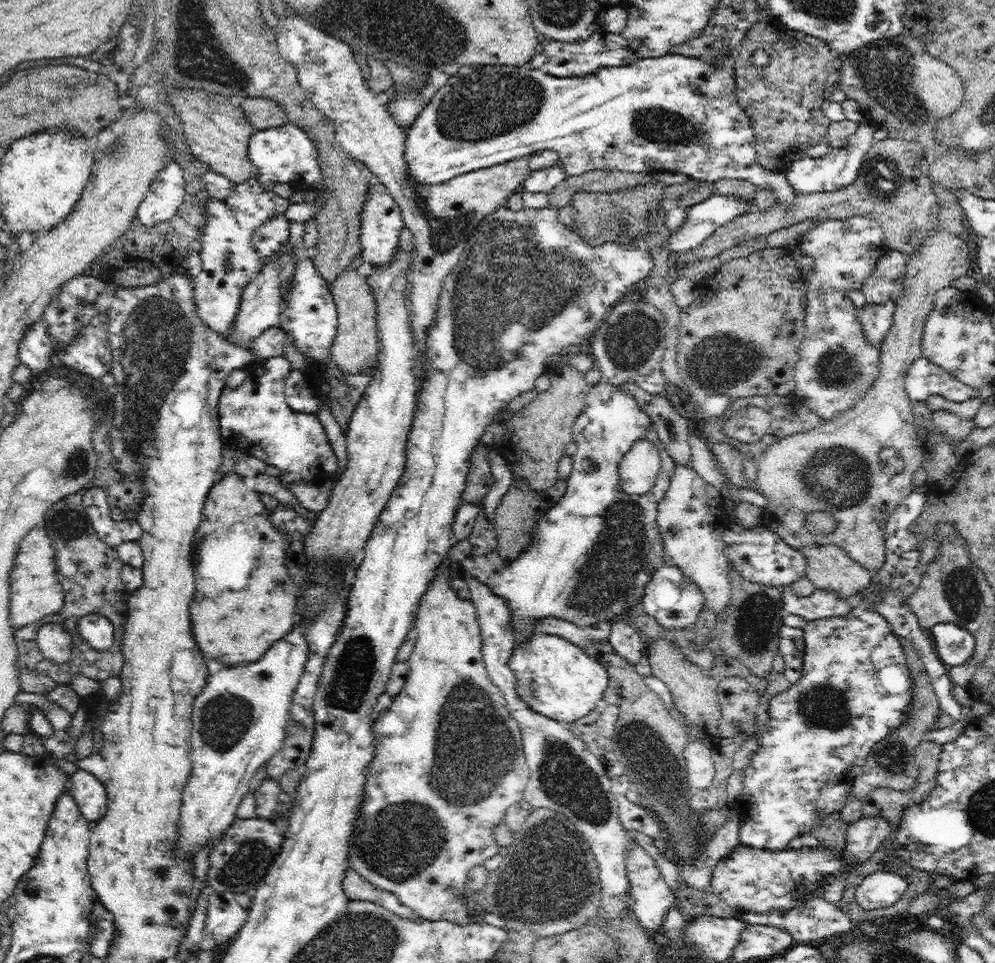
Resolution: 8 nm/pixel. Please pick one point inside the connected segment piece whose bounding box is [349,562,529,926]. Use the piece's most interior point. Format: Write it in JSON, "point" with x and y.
{"point":[448,763]}

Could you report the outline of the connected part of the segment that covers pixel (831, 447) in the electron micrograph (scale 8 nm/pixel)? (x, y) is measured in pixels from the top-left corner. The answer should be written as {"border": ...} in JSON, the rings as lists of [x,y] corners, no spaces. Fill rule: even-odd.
{"border":[[[937,225],[932,232],[928,236],[924,236],[924,240],[916,246],[916,250],[908,257],[907,265],[905,266],[905,279],[904,279],[904,290],[902,291],[902,296],[900,296],[900,300],[896,302],[895,312],[893,315],[893,322],[888,332],[880,350],[881,362],[880,362],[880,375],[878,379],[858,402],[854,404],[852,408],[848,408],[845,412],[840,412],[836,414],[835,418],[832,420],[821,420],[821,423],[812,430],[808,430],[809,432],[798,432],[797,434],[782,438],[780,441],[772,444],[768,448],[768,450],[764,451],[760,458],[758,458],[757,462],[757,478],[754,483],[754,487],[762,493],[767,500],[767,505],[765,509],[770,514],[770,518],[772,518],[771,522],[768,522],[767,528],[774,531],[774,533],[778,534],[781,539],[786,541],[786,544],[790,545],[793,549],[798,549],[799,551],[804,548],[806,545],[819,545],[819,544],[835,544],[836,546],[844,549],[848,556],[851,559],[854,559],[856,562],[862,564],[862,566],[866,567],[869,571],[875,573],[885,561],[885,526],[888,520],[888,517],[896,510],[896,507],[900,502],[902,502],[913,490],[912,476],[914,476],[914,472],[916,472],[917,468],[923,466],[924,460],[924,452],[923,446],[918,437],[917,427],[915,424],[915,416],[913,415],[912,410],[912,401],[908,398],[907,392],[904,391],[904,378],[906,376],[906,372],[908,367],[918,358],[922,357],[921,353],[921,341],[923,338],[923,331],[925,328],[925,323],[927,322],[928,316],[930,312],[933,310],[933,302],[936,296],[936,292],[940,290],[940,288],[946,288],[946,286],[950,286],[952,284],[952,280],[956,280],[956,278],[960,278],[962,275],[972,275],[976,274],[975,261],[972,260],[970,255],[970,250],[968,249],[968,245],[966,245],[966,241],[964,241],[966,237],[962,236],[954,236],[951,232],[947,232],[947,230],[943,230]],[[884,448],[892,448],[896,449],[901,456],[903,457],[904,468],[902,472],[899,472],[897,475],[889,475],[884,473],[880,468],[880,460],[879,455],[880,452]],[[816,511],[824,511],[829,512],[836,519],[837,527],[833,530],[832,533],[826,536],[822,535],[813,535],[810,531],[805,529],[806,515],[810,514],[810,512]]]}

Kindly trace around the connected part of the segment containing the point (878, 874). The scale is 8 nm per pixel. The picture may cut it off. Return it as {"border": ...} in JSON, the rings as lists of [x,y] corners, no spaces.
{"border":[[[876,871],[867,875],[858,885],[855,899],[864,911],[888,907],[902,900],[907,882],[897,873]]]}

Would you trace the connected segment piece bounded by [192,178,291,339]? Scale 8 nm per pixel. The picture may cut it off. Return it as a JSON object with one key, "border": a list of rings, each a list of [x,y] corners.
{"border":[[[250,178],[238,182],[235,191],[226,199],[208,197],[203,204],[205,220],[200,236],[202,270],[192,280],[192,299],[202,323],[227,339],[232,334],[234,319],[240,310],[244,287],[264,266],[259,252],[252,246],[252,235],[271,216],[284,213],[291,203],[289,199],[276,195],[272,189],[264,188],[257,178]]]}

